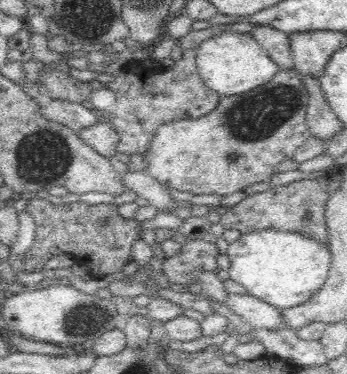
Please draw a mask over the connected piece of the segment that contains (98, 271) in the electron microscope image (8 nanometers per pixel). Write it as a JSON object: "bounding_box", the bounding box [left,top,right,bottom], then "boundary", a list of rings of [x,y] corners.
{"bounding_box":[23,196,141,279],"boundary":[[[33,196],[28,200],[24,212],[34,219],[36,227],[35,240],[23,257],[28,273],[44,271],[46,261],[61,253],[69,253],[74,264],[86,268],[92,279],[120,272],[127,263],[133,261],[130,249],[134,241],[141,238],[141,225],[136,220],[124,220],[119,214],[110,219],[100,219],[97,207],[82,202],[56,206]]]}

